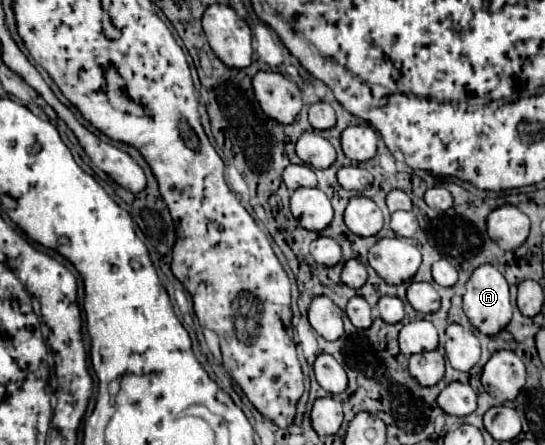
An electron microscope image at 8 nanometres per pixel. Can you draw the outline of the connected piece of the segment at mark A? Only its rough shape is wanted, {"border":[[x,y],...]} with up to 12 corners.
{"border":[[497,267],[471,273],[463,311],[485,335],[509,323],[509,285]]}

